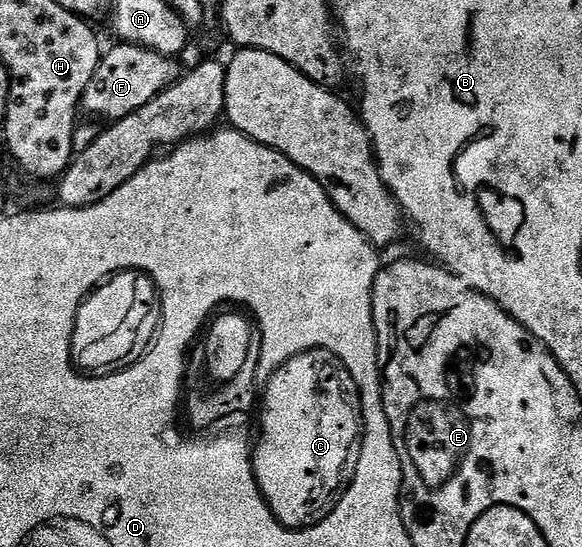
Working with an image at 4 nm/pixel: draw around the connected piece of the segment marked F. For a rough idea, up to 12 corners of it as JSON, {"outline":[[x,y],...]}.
{"outline":[[140,44],[102,53],[82,111],[114,122],[177,79],[176,61]]}

